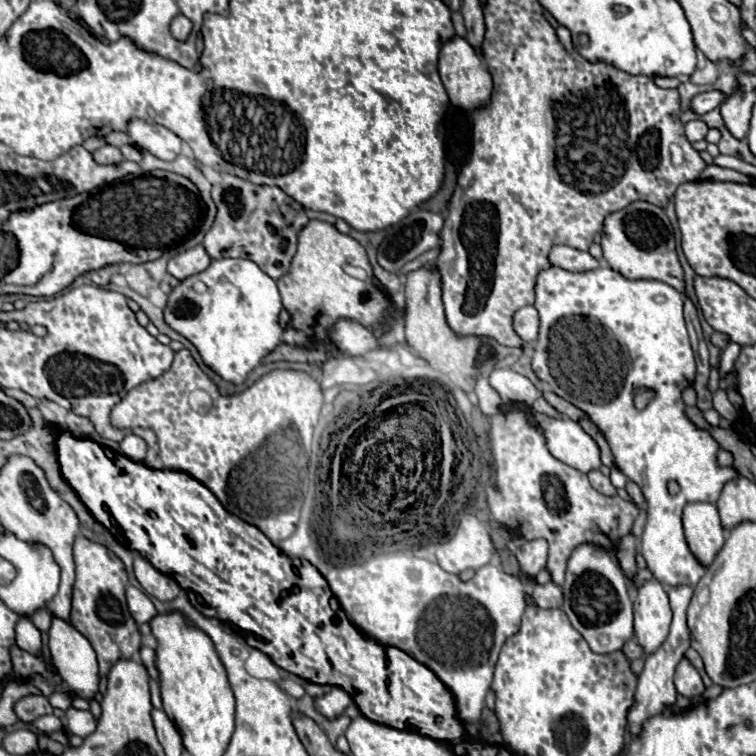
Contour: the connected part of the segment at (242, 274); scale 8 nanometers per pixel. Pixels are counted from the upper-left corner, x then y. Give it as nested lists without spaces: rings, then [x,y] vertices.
[[[214,259],[208,269],[180,281],[170,291],[168,305],[164,307],[164,321],[198,349],[208,369],[218,373],[224,381],[238,385],[248,379],[248,375],[262,361],[262,357],[278,347],[282,335],[282,327],[278,325],[280,311],[282,301],[276,281],[268,277],[256,263],[248,259]]]

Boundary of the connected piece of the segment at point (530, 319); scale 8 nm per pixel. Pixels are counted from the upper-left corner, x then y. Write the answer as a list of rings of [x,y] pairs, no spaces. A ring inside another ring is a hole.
[[[534,305],[522,307],[514,315],[514,331],[526,341],[532,343],[538,339],[538,311]]]

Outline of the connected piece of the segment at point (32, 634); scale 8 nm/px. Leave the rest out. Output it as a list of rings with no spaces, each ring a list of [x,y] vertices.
[[[22,617],[16,625],[16,645],[32,655],[42,657],[42,641],[40,641],[40,631],[32,625],[28,617]]]

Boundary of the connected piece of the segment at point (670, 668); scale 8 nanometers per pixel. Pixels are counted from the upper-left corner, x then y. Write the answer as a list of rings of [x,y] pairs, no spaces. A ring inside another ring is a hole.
[[[680,585],[680,587],[666,587],[668,591],[668,597],[670,597],[670,607],[672,607],[672,613],[674,613],[674,619],[672,619],[672,627],[670,627],[670,635],[668,639],[662,643],[662,647],[652,653],[648,659],[646,659],[646,665],[644,665],[644,671],[640,673],[638,677],[638,687],[636,687],[636,695],[634,695],[634,703],[632,707],[628,709],[626,713],[626,725],[628,725],[628,731],[630,735],[640,735],[642,731],[642,725],[654,717],[654,715],[660,715],[664,709],[672,707],[676,703],[676,687],[672,683],[672,677],[674,677],[674,669],[678,665],[678,661],[684,657],[686,649],[690,647],[690,635],[688,635],[688,627],[686,627],[686,609],[688,609],[688,603],[692,599],[692,587],[688,585]]]

